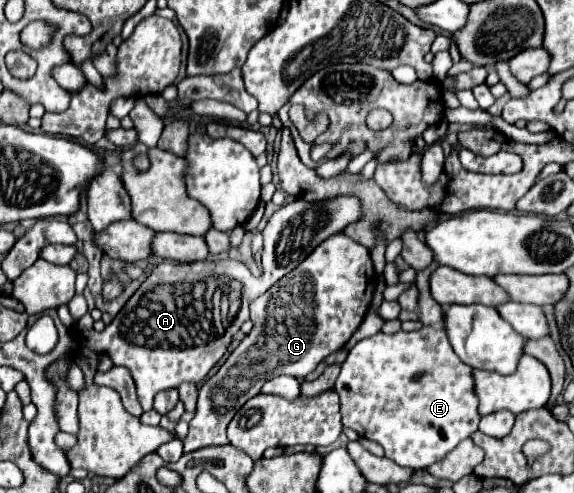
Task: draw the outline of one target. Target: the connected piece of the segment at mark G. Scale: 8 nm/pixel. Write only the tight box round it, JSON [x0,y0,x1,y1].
[184,234,378,452]

